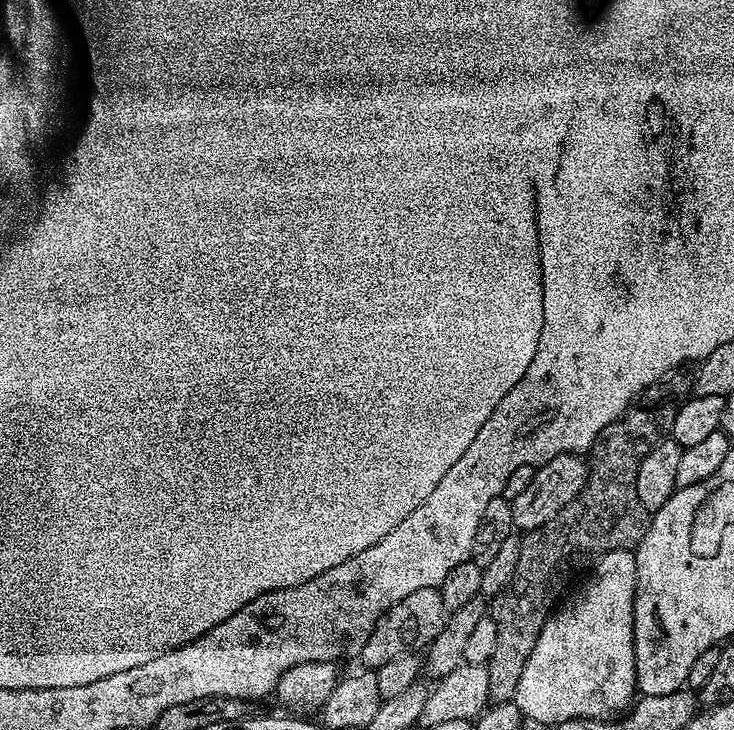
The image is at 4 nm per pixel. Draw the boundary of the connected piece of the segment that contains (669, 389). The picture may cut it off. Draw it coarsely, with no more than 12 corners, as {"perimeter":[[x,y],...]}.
{"perimeter":[[677,370],[601,430],[570,506],[521,539],[491,601],[489,697],[515,700],[542,626],[583,568],[650,527],[640,460],[671,433]]}

